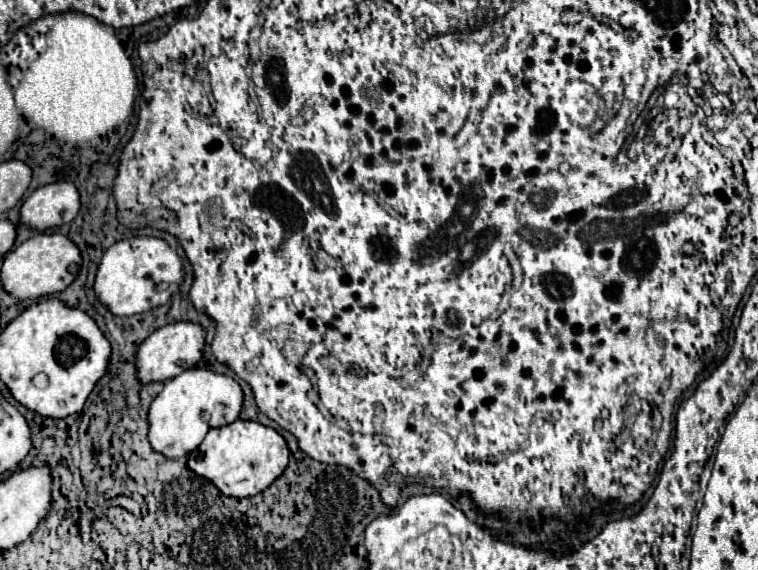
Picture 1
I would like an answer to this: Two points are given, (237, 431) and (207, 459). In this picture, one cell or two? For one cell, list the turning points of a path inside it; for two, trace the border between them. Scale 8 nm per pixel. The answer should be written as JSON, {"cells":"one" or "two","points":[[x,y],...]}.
{"cells":"one","points":[[224,445]]}

